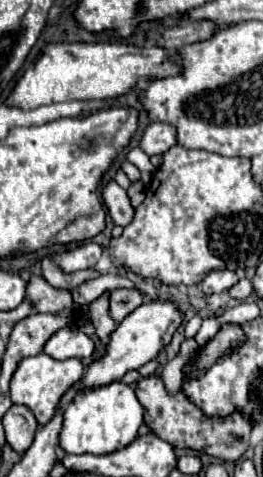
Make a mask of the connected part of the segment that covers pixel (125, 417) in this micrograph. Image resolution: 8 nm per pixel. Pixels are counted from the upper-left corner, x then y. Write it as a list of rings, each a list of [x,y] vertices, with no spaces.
[[[115,381],[105,387],[97,387],[91,391],[83,391],[75,397],[73,403],[63,413],[63,431],[59,437],[59,445],[67,453],[91,453],[91,455],[107,455],[127,447],[135,437],[139,427],[143,425],[143,409],[135,397],[135,391],[123,383]]]

